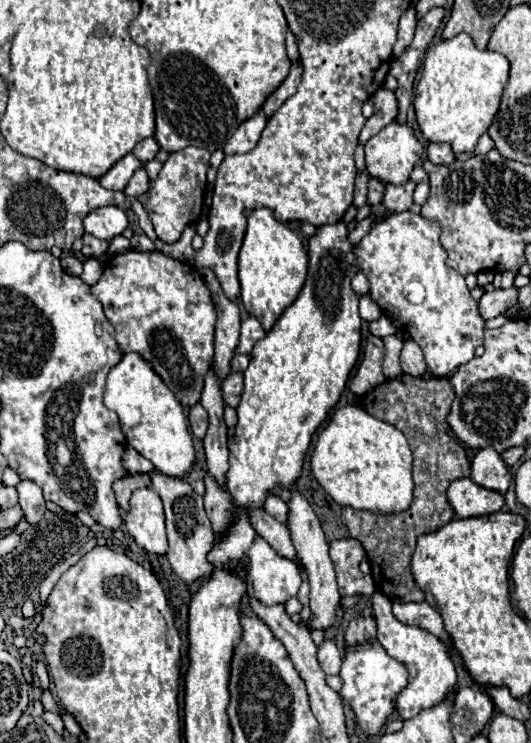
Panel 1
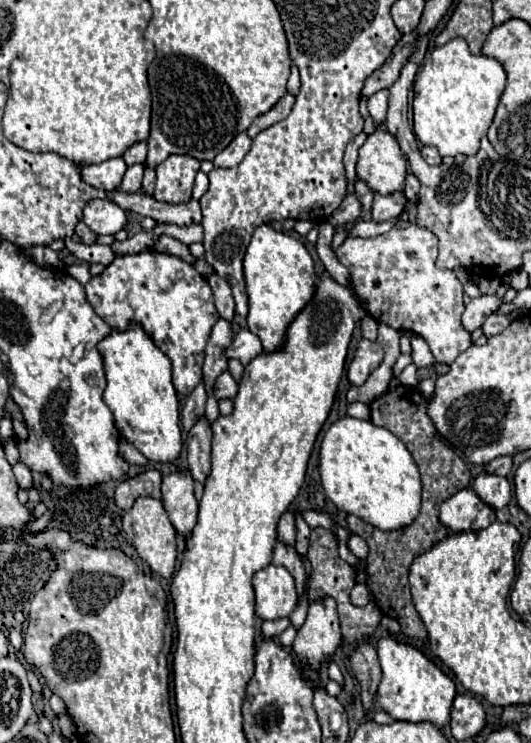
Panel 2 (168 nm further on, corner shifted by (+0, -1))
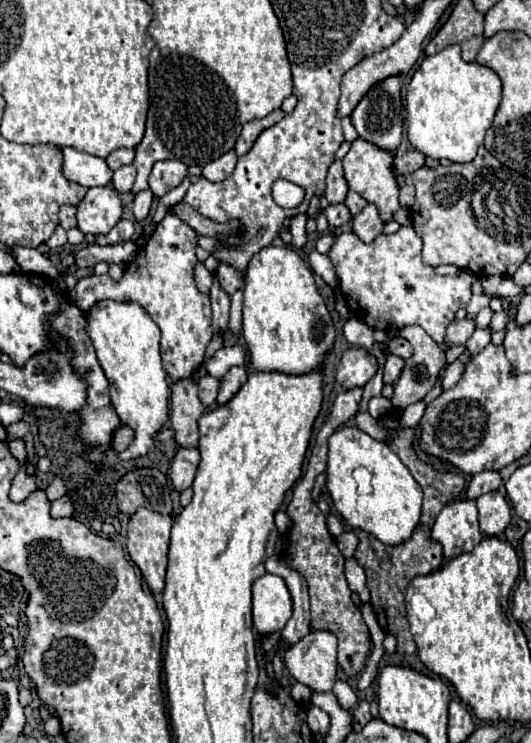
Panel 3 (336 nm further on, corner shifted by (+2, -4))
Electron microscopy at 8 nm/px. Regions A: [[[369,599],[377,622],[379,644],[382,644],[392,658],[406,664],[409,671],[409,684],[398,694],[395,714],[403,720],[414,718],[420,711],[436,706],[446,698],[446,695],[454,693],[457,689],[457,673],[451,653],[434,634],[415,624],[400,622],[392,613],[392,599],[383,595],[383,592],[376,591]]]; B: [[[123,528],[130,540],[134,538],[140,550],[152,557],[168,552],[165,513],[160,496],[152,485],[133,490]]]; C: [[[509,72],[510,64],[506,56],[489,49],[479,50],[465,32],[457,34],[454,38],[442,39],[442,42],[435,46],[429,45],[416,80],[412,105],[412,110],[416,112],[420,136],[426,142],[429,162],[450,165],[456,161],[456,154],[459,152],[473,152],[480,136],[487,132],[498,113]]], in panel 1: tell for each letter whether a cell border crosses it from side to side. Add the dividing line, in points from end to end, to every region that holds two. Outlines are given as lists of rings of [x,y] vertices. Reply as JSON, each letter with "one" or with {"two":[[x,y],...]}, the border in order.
{"A":"one","B":"one","C":{"two":[[426,144],[429,142],[446,142],[455,154]]}}

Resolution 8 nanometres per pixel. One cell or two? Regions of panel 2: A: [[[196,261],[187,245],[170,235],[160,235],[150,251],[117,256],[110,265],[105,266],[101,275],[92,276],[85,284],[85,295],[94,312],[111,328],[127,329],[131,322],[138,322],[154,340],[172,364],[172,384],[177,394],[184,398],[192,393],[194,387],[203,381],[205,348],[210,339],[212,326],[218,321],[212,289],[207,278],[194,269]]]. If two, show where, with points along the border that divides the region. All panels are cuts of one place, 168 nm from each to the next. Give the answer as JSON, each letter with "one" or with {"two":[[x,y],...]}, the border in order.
{"A":{"two":[[153,247],[160,252],[168,252],[179,256],[192,264]]}}

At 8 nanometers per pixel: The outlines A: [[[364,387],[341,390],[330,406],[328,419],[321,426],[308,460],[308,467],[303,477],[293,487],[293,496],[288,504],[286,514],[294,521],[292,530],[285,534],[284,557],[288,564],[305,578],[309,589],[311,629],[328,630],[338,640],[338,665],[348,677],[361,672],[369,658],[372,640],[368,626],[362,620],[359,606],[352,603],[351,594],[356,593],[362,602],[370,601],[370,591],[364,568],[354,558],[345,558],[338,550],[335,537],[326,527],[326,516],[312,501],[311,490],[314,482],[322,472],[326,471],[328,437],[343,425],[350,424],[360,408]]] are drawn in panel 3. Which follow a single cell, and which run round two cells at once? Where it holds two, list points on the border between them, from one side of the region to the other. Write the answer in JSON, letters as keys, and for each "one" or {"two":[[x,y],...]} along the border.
{"A":{"two":[[345,558],[343,574],[347,585],[353,592]]}}

